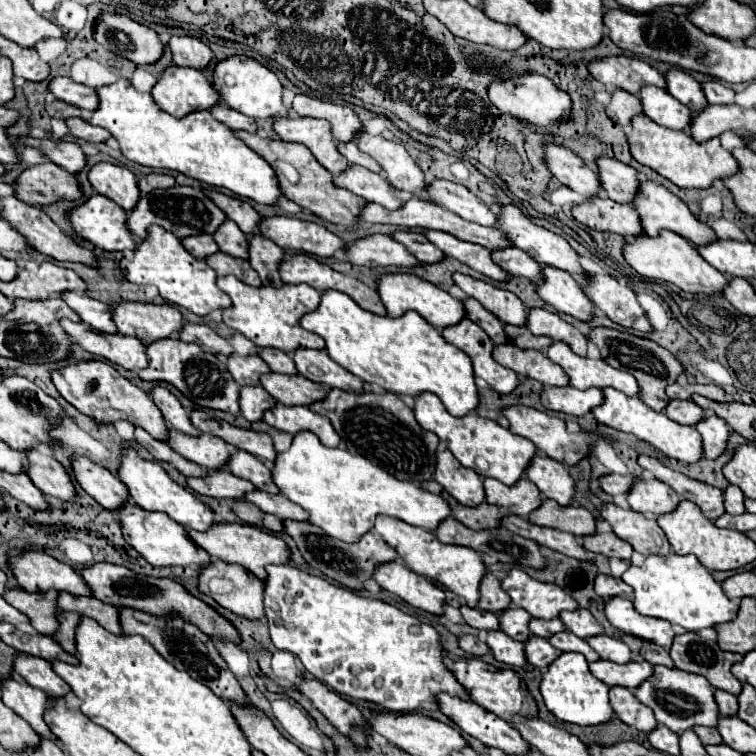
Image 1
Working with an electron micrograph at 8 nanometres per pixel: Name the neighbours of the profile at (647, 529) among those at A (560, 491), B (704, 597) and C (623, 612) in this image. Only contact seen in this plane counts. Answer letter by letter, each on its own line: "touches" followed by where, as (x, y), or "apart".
A: apart
B: touches (659, 554)
C: apart

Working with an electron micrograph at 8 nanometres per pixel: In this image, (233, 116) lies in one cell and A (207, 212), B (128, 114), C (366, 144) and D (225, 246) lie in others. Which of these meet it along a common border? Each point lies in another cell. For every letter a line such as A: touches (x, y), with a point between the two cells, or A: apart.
A: apart
B: touches (219, 120)
C: apart
D: apart

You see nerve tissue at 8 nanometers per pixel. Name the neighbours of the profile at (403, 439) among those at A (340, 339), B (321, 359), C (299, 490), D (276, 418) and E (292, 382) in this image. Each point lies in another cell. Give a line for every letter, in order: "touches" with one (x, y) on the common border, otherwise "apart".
A: touches (389, 390)
B: touches (345, 390)
C: touches (379, 466)
D: touches (328, 421)
E: touches (320, 398)

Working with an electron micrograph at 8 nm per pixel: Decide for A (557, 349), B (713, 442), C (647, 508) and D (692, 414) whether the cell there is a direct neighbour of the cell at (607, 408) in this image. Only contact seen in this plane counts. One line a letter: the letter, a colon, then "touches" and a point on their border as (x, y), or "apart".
A: touches (619, 390)
B: touches (700, 439)
C: apart
D: touches (676, 420)

